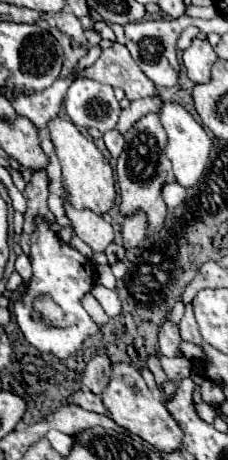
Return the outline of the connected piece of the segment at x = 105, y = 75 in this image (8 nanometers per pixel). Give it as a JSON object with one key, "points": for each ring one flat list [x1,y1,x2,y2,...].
{"points":[[117,41,111,45,111,49,105,49,101,57,79,75,97,79,101,83,109,83,111,87,125,89,129,101,135,101,147,95,157,95,155,85,137,67,129,49]]}

